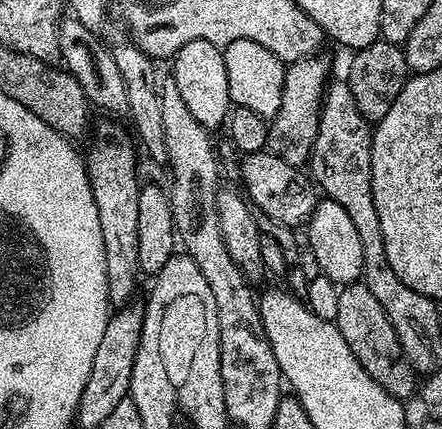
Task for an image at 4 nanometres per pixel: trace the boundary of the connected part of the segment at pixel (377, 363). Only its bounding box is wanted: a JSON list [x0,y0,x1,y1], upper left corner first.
[334,283,415,399]

